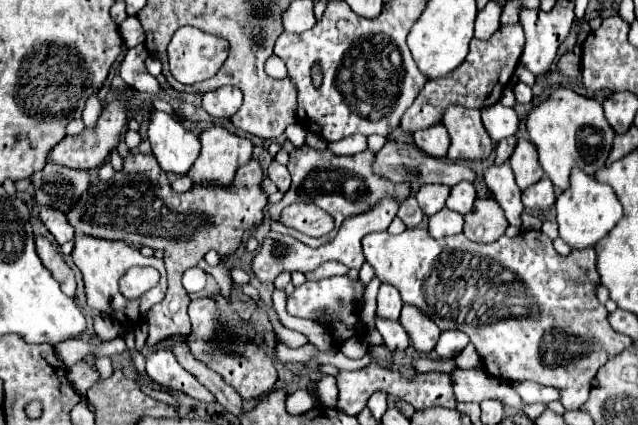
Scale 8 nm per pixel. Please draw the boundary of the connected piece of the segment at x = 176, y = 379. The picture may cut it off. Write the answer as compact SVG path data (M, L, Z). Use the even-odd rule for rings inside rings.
M156 351L152 355L148 355L146 359L146 371L148 375L160 383L160 385L168 385L172 389L178 389L195 399L203 401L214 400L213 395L204 385L198 383L198 379L194 379L194 375L190 375L176 359L172 351Z

